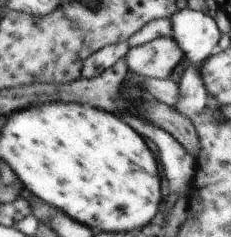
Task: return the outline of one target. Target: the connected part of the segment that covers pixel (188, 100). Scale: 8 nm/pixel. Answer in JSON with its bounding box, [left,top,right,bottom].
[173,62,208,119]

